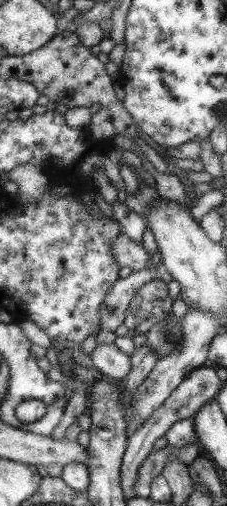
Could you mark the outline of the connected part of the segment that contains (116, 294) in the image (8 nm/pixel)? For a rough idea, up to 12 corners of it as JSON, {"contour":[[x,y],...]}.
{"contour":[[159,252],[151,267],[118,278],[98,308],[100,328],[114,332],[123,324],[138,288],[158,276]]}

